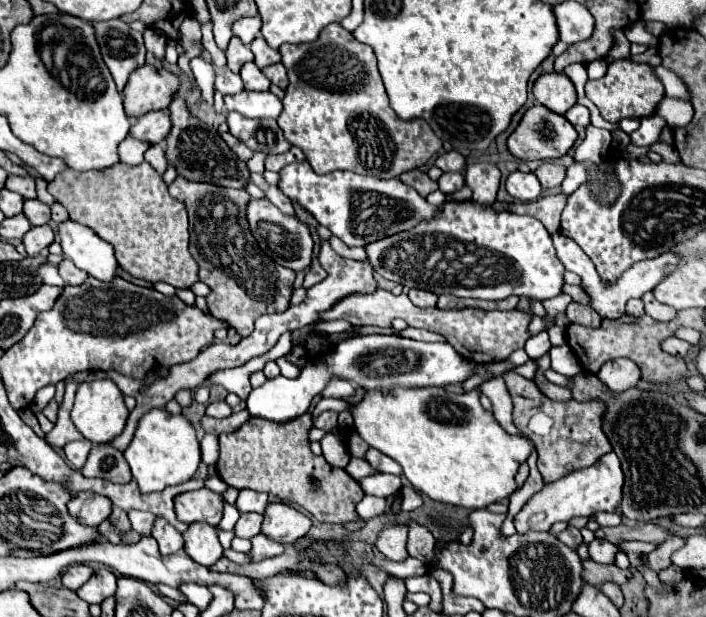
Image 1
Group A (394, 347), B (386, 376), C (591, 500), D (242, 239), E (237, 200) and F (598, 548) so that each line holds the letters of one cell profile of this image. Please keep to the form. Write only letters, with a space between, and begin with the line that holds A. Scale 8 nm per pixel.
A B
C
D E
F

